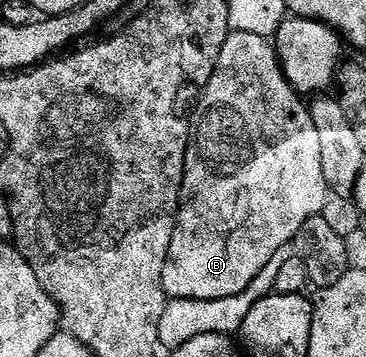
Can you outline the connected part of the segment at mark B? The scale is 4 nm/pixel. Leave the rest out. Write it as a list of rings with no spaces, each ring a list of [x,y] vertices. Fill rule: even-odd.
[[[232,32],[232,33],[230,33],[230,34],[228,34],[228,36],[227,36],[227,39],[226,39],[226,40],[225,40],[225,44],[224,44],[224,45],[223,45],[223,47],[222,47],[222,48],[221,48],[221,56],[220,56],[220,57],[219,57],[219,59],[218,59],[218,60],[217,60],[217,64],[216,64],[216,65],[215,65],[215,71],[214,71],[214,72],[213,72],[213,76],[212,76],[212,77],[211,77],[211,79],[210,79],[210,80],[209,80],[209,84],[208,84],[208,85],[207,85],[207,86],[204,86],[204,87],[202,87],[202,90],[201,90],[201,93],[200,93],[200,95],[199,95],[199,97],[198,97],[198,99],[197,99],[197,101],[196,101],[196,103],[195,103],[195,105],[194,105],[194,107],[193,107],[193,113],[192,113],[192,114],[191,114],[191,115],[190,115],[190,118],[189,118],[189,121],[190,121],[190,123],[191,123],[191,134],[190,134],[190,136],[188,136],[188,138],[187,138],[187,155],[186,155],[186,156],[185,156],[185,168],[184,168],[184,169],[183,169],[183,187],[182,187],[182,188],[181,188],[181,192],[180,192],[180,193],[179,193],[179,213],[178,213],[178,214],[176,214],[176,216],[175,216],[175,231],[174,231],[174,232],[173,232],[173,240],[172,240],[172,241],[171,241],[171,243],[170,243],[170,244],[169,244],[169,252],[168,252],[168,253],[167,253],[167,259],[166,259],[166,260],[165,260],[165,268],[164,268],[164,269],[163,269],[163,291],[165,291],[165,293],[166,293],[166,294],[167,294],[167,296],[168,296],[168,299],[172,299],[172,298],[184,298],[184,299],[185,299],[185,300],[193,300],[193,296],[222,296],[222,297],[223,297],[223,298],[228,298],[228,297],[229,297],[229,296],[231,296],[231,292],[239,292],[239,288],[241,288],[241,292],[245,292],[245,288],[249,288],[249,287],[250,287],[250,286],[251,286],[251,285],[252,285],[252,284],[254,284],[254,282],[255,282],[255,277],[257,277],[257,275],[259,275],[259,273],[260,273],[260,272],[261,272],[261,268],[265,268],[265,264],[269,264],[269,260],[273,260],[273,256],[274,256],[274,255],[275,255],[275,254],[277,254],[277,253],[280,253],[280,251],[282,251],[282,250],[283,250],[283,249],[284,249],[284,248],[283,248],[283,247],[282,247],[282,246],[287,246],[287,247],[290,247],[290,246],[291,246],[291,245],[292,245],[292,243],[294,243],[294,240],[295,240],[295,237],[296,237],[296,236],[297,236],[297,232],[298,232],[298,231],[299,231],[299,229],[300,229],[300,228],[301,228],[301,224],[305,224],[305,220],[309,220],[309,219],[310,219],[310,218],[313,218],[313,217],[316,217],[316,216],[319,216],[319,215],[322,215],[322,212],[323,212],[323,206],[324,206],[324,204],[326,204],[326,202],[327,202],[327,199],[328,199],[328,197],[329,197],[329,187],[328,187],[328,184],[327,184],[327,181],[326,181],[326,180],[325,180],[325,172],[321,172],[321,143],[320,143],[320,141],[319,141],[319,138],[318,138],[318,137],[317,137],[317,127],[316,127],[316,126],[314,126],[314,125],[313,125],[313,116],[312,116],[312,115],[311,115],[311,108],[310,108],[310,105],[308,105],[308,103],[307,103],[307,102],[306,102],[306,101],[304,101],[304,99],[303,99],[303,98],[302,98],[302,97],[301,97],[301,95],[300,95],[300,93],[299,93],[299,91],[298,91],[298,90],[294,90],[294,88],[292,88],[292,87],[291,87],[291,85],[290,85],[290,84],[289,84],[289,80],[288,80],[288,79],[287,79],[287,77],[286,77],[286,76],[285,76],[285,72],[284,72],[284,71],[283,71],[283,65],[282,65],[282,64],[280,64],[280,63],[279,63],[279,52],[278,52],[278,50],[276,50],[276,49],[275,49],[275,47],[274,47],[274,45],[272,45],[272,43],[271,43],[271,42],[270,42],[270,41],[268,41],[268,39],[266,39],[266,38],[262,38],[262,37],[261,37],[261,36],[257,36],[257,35],[253,35],[253,34],[252,34],[252,32]],[[177,274],[179,274],[179,276],[185,276],[185,278],[183,278],[183,284],[181,284],[181,286],[183,286],[183,288],[177,288]]]

